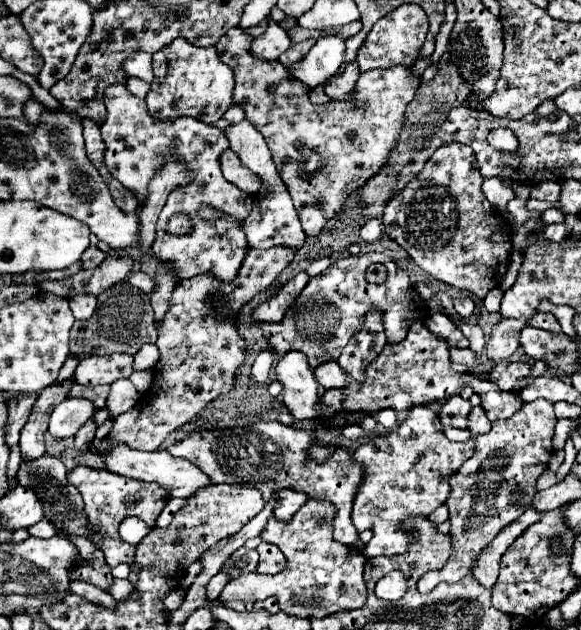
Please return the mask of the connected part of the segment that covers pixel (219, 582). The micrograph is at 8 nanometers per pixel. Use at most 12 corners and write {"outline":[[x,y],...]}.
{"outline":[[217,575],[207,583],[207,599],[219,597],[231,577]]}

